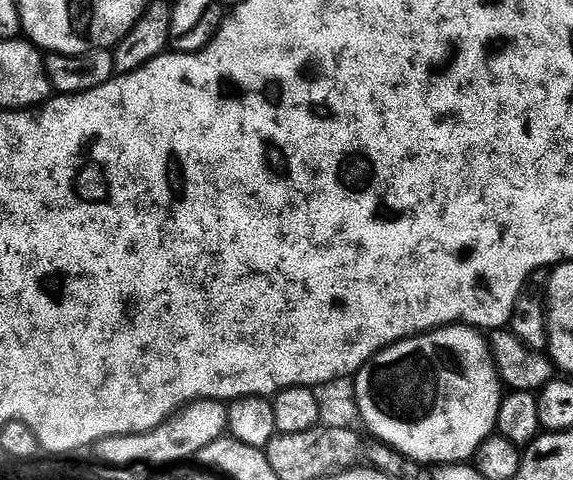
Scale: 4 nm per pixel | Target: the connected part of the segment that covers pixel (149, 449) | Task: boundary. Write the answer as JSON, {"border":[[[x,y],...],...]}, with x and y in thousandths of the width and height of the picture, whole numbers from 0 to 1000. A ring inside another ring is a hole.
{"border":[[[373,831],[340,833],[302,860],[297,881],[284,894],[260,910],[246,915],[208,915],[208,919],[187,919],[176,931],[176,944],[194,960],[225,960],[232,952],[264,952],[267,960],[288,960],[316,965],[339,954],[358,927],[368,925],[377,915],[387,913],[396,898],[396,848]]]}

